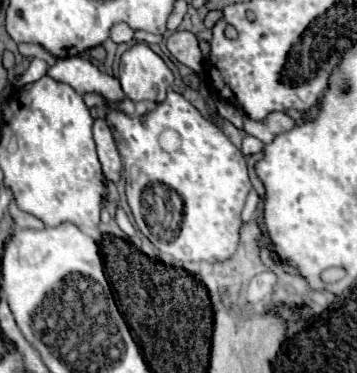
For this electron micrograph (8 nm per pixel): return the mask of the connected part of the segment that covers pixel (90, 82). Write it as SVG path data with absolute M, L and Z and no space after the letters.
M82 57L58 59L56 65L48 69L48 75L54 77L56 81L72 85L78 93L98 93L100 97L114 105L122 103L126 97L116 77L100 71L96 65Z

